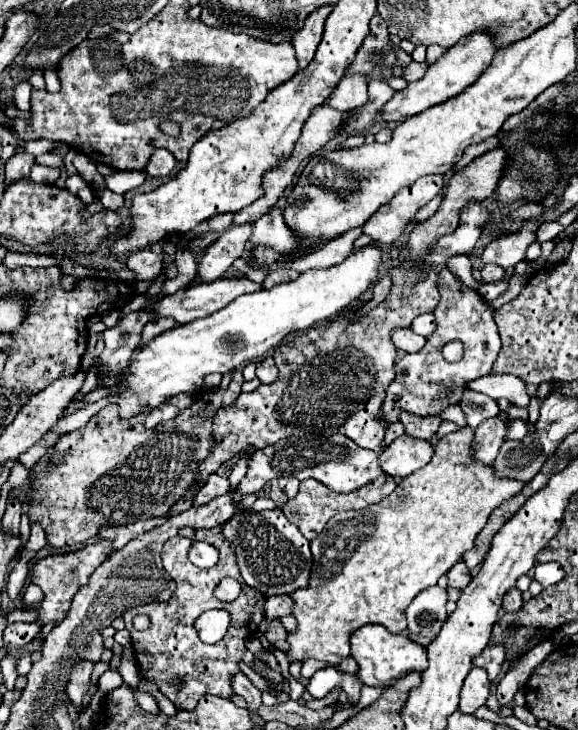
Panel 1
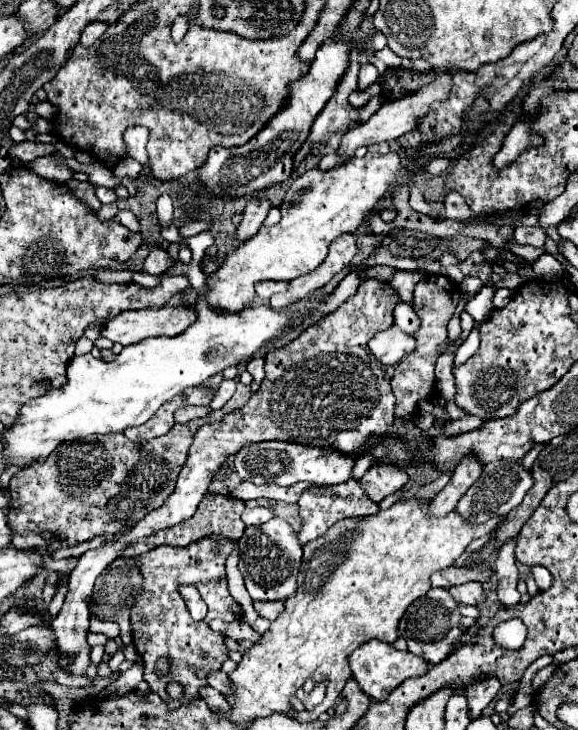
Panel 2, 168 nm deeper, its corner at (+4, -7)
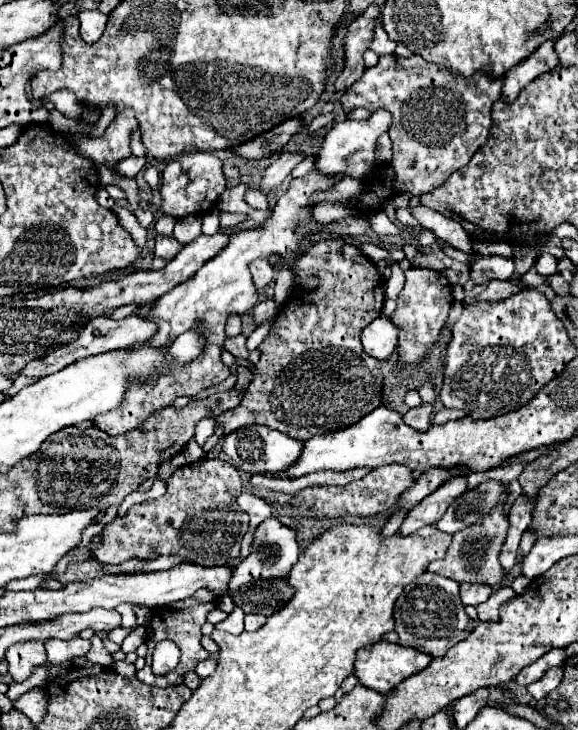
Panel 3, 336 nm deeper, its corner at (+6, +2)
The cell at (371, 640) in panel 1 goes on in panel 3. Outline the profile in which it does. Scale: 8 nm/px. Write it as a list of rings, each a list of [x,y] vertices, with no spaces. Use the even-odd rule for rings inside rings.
[[[376,642],[376,644],[370,644],[362,650],[358,650],[358,658],[356,658],[356,670],[354,674],[358,676],[358,680],[370,688],[370,690],[376,690],[380,694],[388,694],[392,692],[402,680],[406,680],[408,676],[412,674],[418,674],[422,672],[424,666],[428,666],[432,662],[432,658],[420,650],[414,650],[414,648],[406,648],[406,646],[400,646],[400,644],[390,644],[390,642]]]

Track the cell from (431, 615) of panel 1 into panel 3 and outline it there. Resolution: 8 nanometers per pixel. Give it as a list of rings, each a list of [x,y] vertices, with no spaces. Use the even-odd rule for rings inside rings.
[[[434,572],[420,574],[408,588],[404,588],[394,604],[394,630],[400,636],[398,644],[412,646],[432,658],[442,658],[454,644],[474,630],[474,622],[468,618],[460,600],[460,584]]]

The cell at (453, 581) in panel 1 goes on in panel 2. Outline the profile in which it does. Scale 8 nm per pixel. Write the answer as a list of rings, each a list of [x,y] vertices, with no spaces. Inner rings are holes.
[[[470,581],[470,583],[462,583],[462,585],[454,585],[448,589],[450,595],[454,597],[456,603],[466,603],[466,605],[478,605],[484,601],[484,593],[482,593],[482,583]]]

